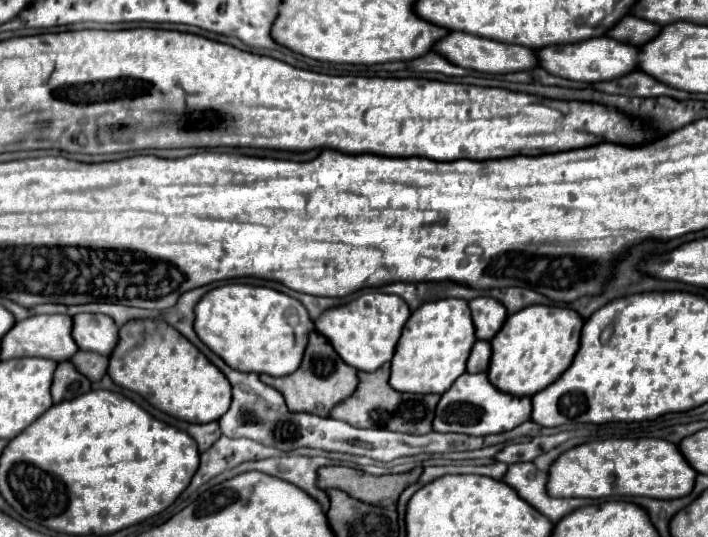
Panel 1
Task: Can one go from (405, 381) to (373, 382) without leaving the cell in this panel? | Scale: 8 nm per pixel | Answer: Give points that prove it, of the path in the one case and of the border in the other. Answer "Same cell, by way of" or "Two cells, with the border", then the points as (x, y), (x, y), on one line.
Two cells, with the border (391, 362), (389, 384), (392, 386), (392, 389), (398, 390), (402, 393), (440, 394), (441, 396)

